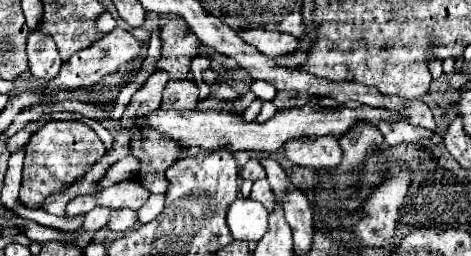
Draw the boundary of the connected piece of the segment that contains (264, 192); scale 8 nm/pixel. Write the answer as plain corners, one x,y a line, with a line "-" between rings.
261,179
261,181
255,181
255,183
253,183
251,199
257,199
257,201
261,201
261,203
267,207
267,211
273,211
275,199
273,199
273,193
271,193
271,187
269,187
267,179

